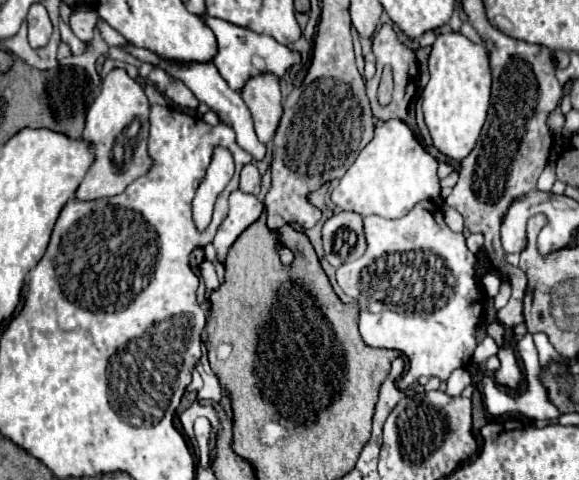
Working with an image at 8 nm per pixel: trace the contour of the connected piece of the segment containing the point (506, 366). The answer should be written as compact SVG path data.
M505 329L505 345L499 347L499 351L497 351L501 367L495 371L495 381L505 387L517 387L521 381L521 369L517 367L517 359L511 349L512 337L512 331Z

